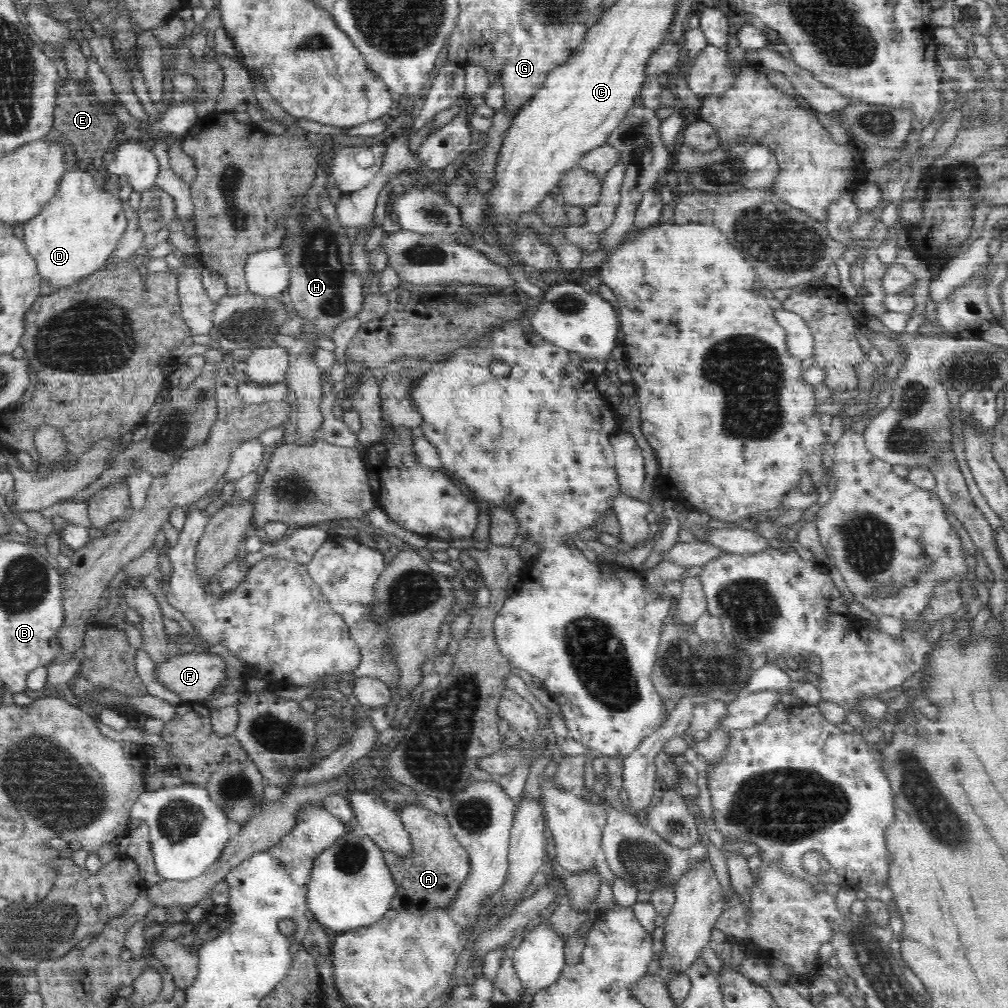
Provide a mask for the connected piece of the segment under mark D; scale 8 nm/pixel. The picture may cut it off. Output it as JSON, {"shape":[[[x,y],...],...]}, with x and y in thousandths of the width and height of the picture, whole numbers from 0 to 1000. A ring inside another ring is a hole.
{"shape":[[[81,163],[69,167],[58,184],[56,193],[44,207],[34,216],[23,222],[23,239],[30,254],[34,255],[37,268],[45,281],[54,288],[69,285],[78,277],[91,273],[105,264],[109,253],[115,248],[119,234],[125,230],[127,224],[127,210],[117,193],[108,192],[99,188],[92,177],[92,169],[81,167]]]}

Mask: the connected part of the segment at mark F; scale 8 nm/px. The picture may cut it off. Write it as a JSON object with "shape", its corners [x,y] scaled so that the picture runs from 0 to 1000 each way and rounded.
{"shape":[[[214,649],[173,650],[167,657],[157,660],[154,668],[155,675],[169,687],[175,688],[180,695],[201,696],[211,689],[210,685],[218,681],[218,675],[222,673],[222,655]]]}

